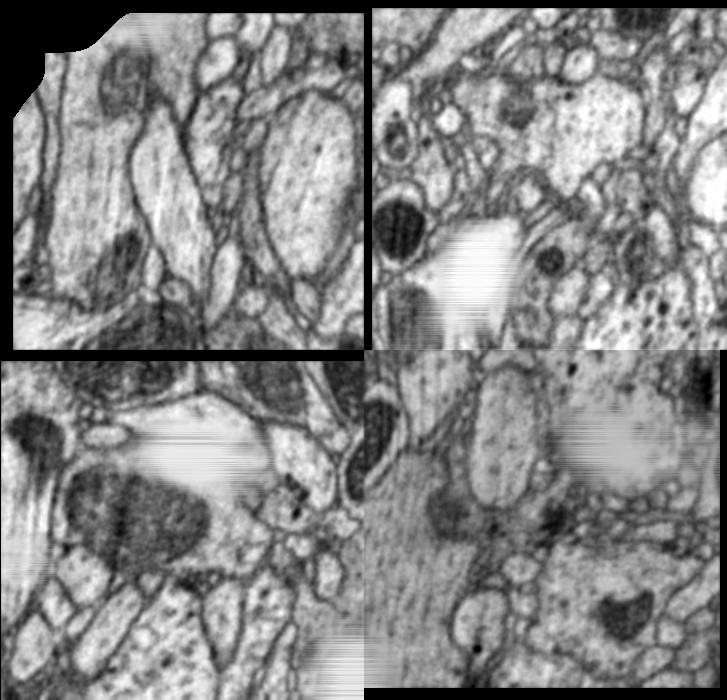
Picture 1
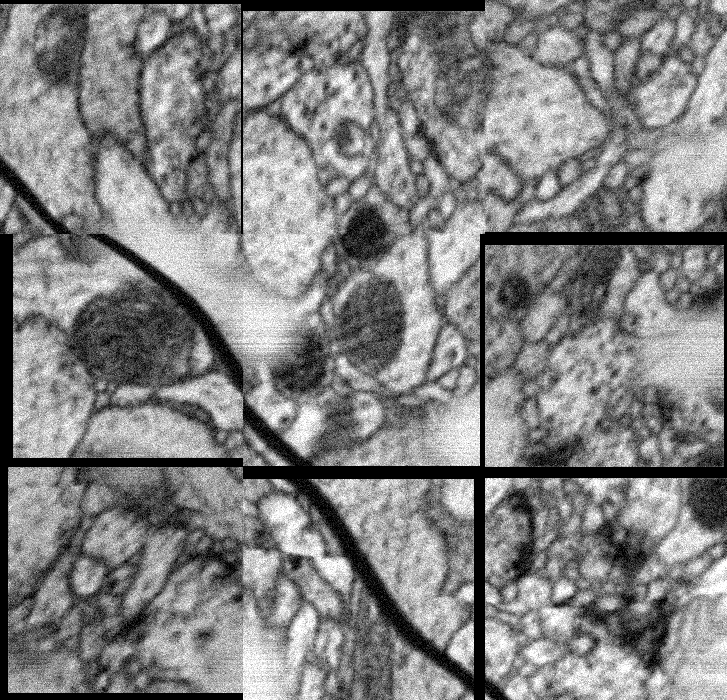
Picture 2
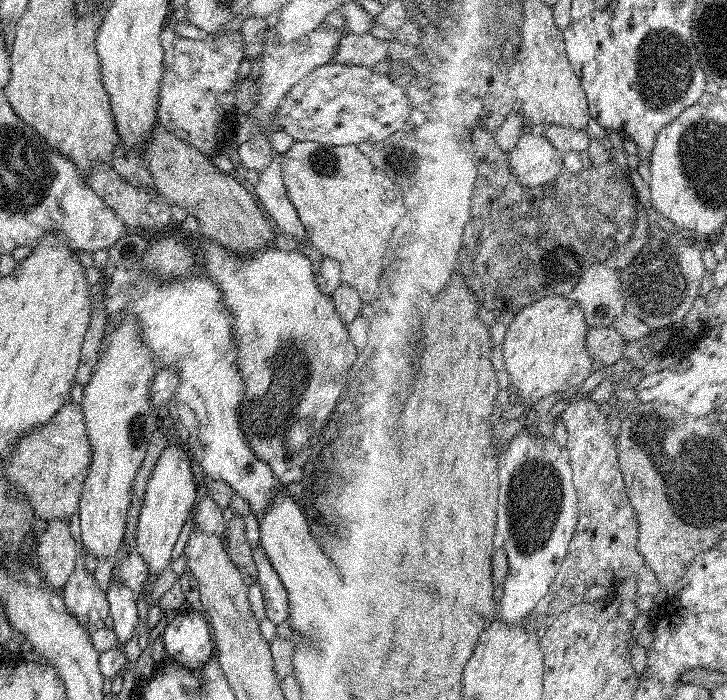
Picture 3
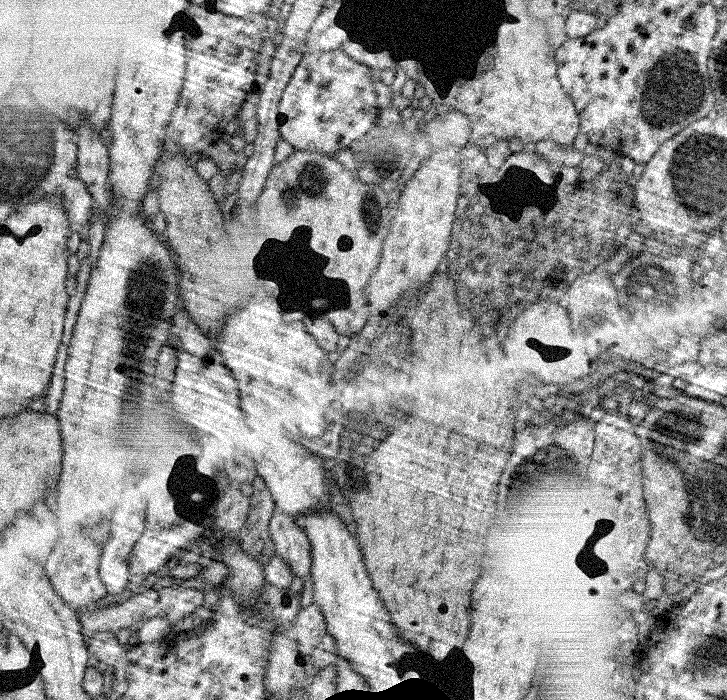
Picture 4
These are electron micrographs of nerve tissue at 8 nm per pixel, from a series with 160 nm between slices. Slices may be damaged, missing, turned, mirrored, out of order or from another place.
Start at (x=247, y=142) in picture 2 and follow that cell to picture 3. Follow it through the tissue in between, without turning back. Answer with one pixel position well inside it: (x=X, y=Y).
(x=345, y=203)

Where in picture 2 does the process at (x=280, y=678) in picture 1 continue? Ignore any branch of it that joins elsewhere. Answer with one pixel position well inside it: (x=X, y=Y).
(x=302, y=634)

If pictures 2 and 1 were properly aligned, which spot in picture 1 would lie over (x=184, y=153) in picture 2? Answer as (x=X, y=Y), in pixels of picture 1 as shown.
(x=228, y=152)

